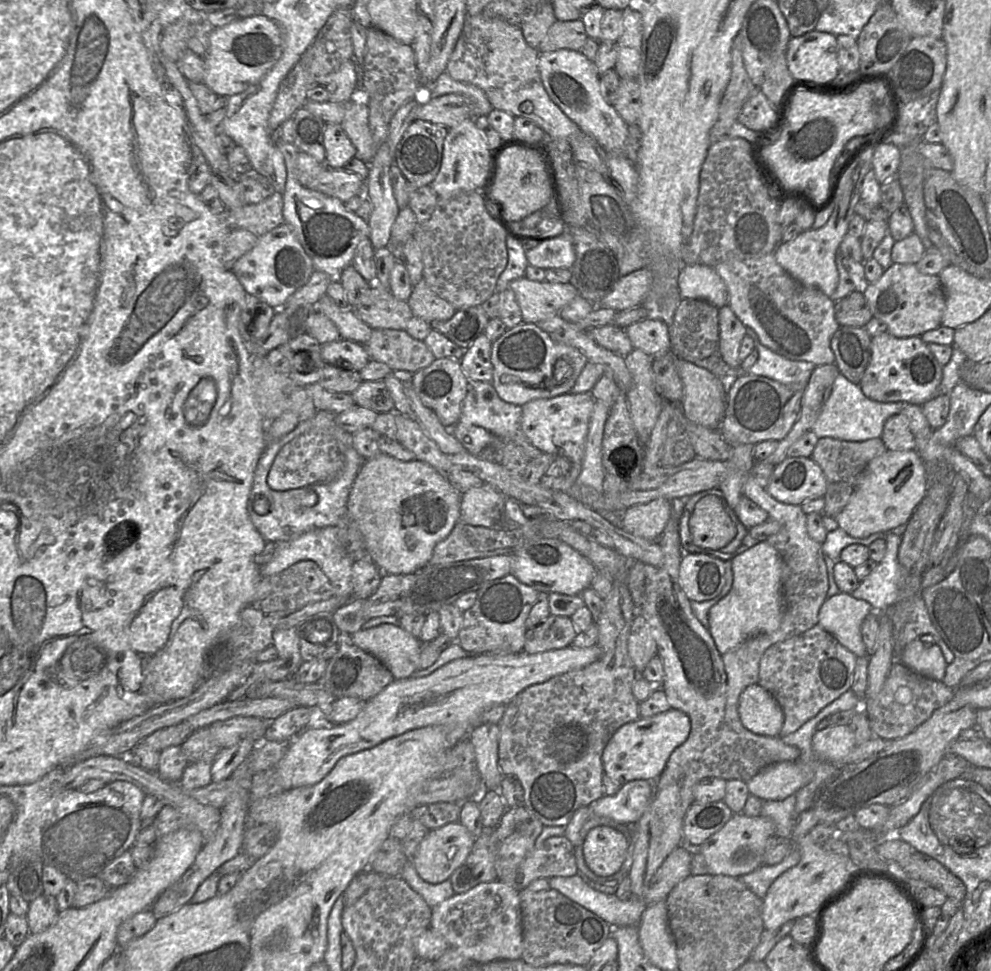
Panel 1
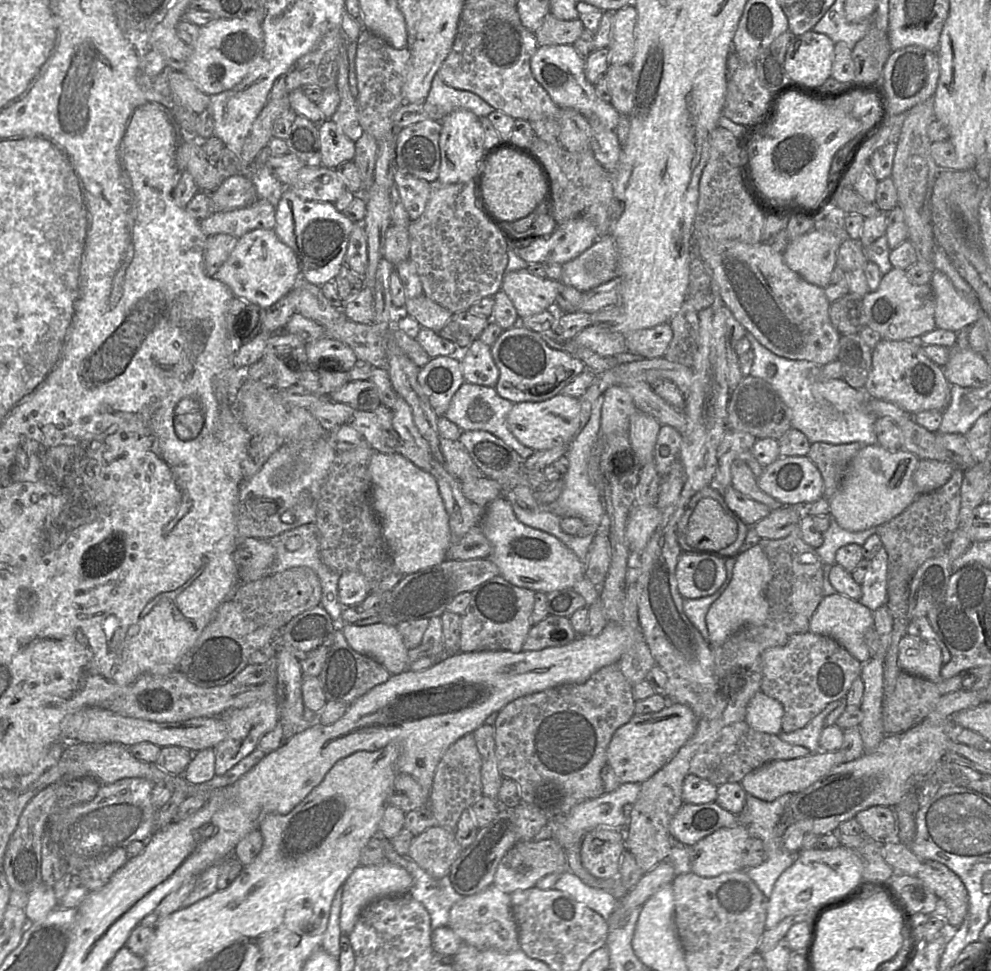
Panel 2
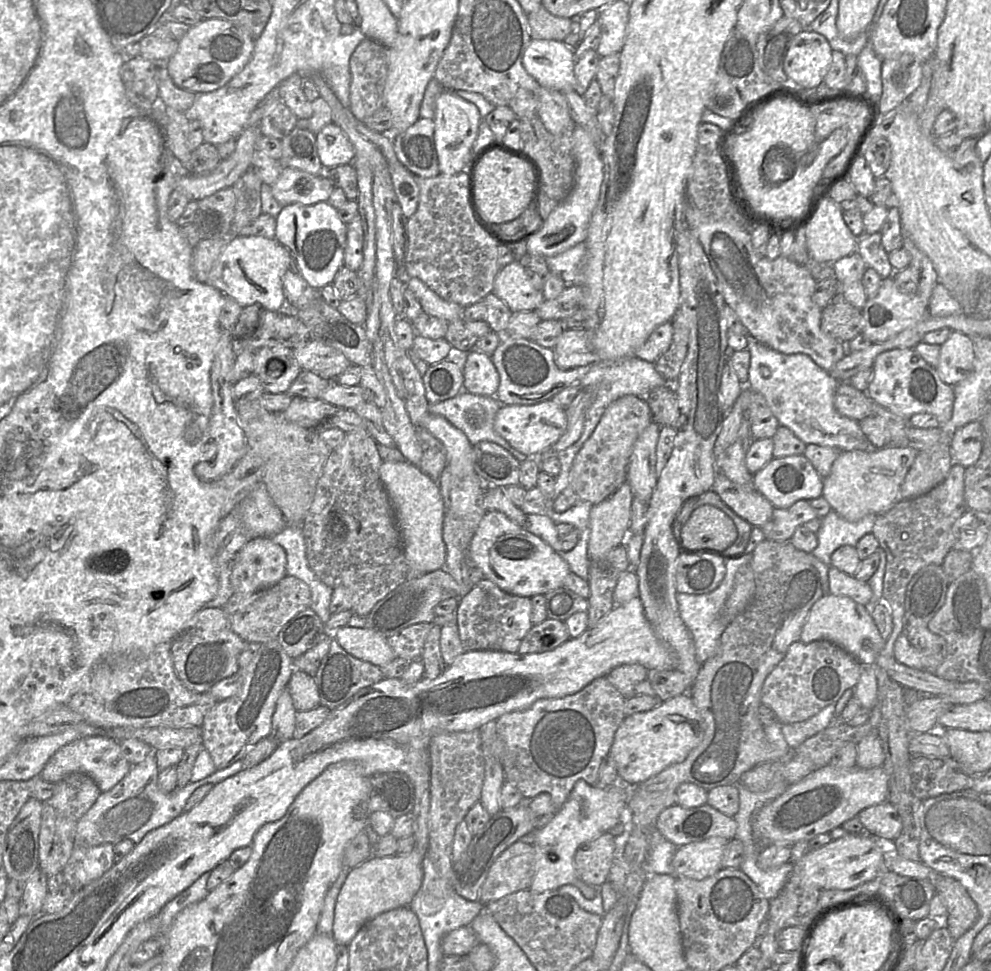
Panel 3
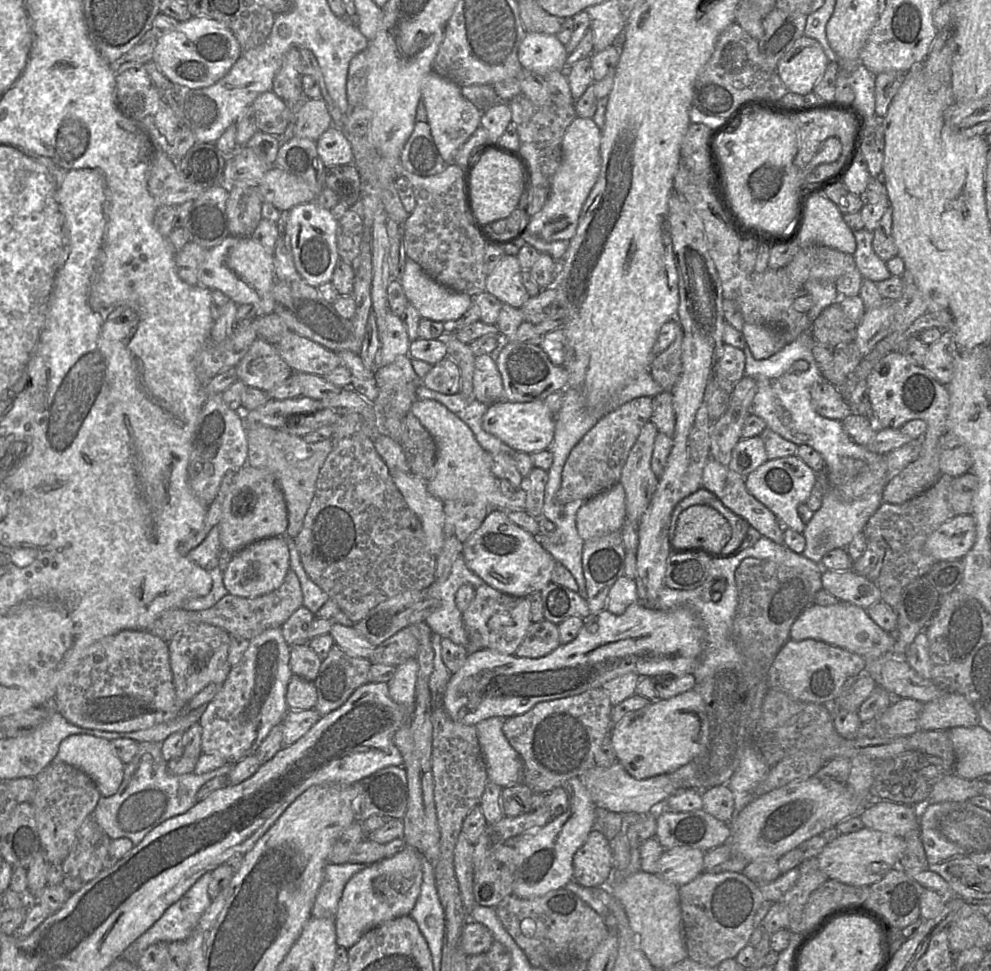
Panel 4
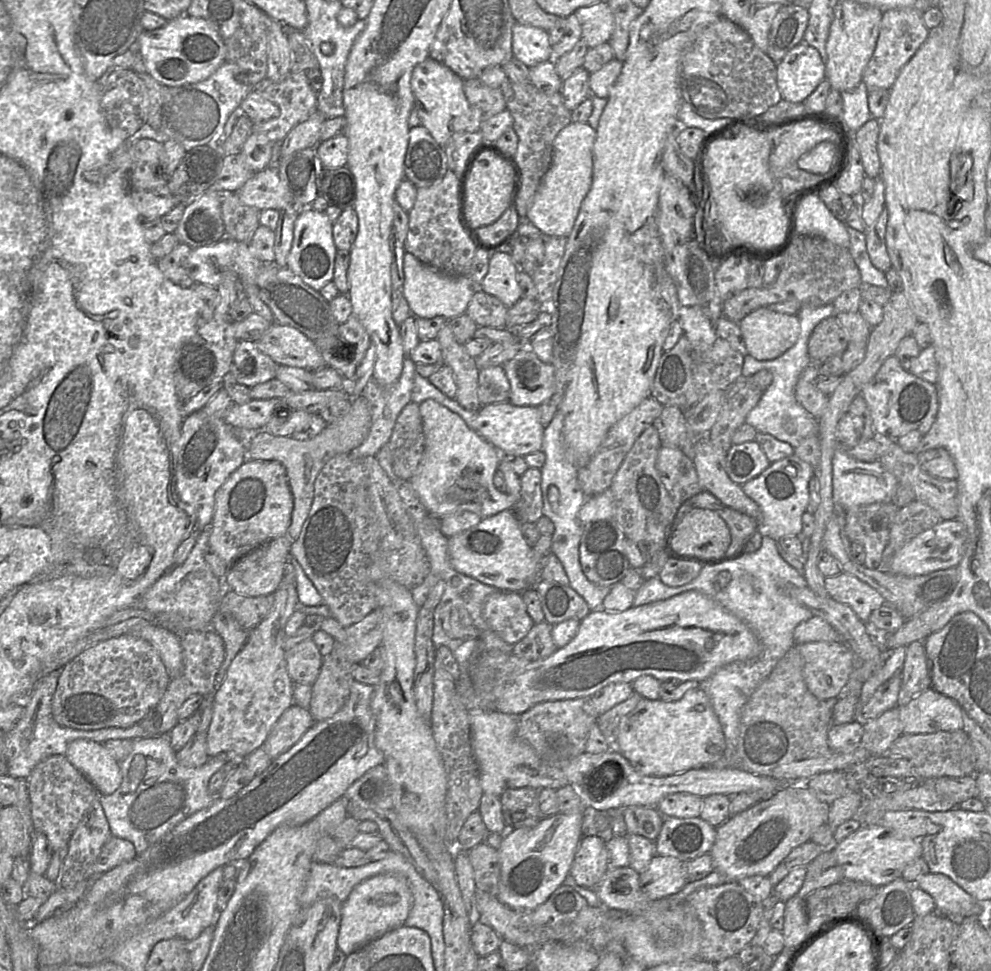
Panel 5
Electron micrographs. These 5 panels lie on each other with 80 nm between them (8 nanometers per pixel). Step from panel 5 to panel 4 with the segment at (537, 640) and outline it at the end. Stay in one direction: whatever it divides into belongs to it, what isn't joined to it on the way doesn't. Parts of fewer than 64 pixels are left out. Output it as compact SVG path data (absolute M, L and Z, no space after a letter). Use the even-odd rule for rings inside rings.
M546 619L532 623L515 656L541 658L561 645L558 625Z

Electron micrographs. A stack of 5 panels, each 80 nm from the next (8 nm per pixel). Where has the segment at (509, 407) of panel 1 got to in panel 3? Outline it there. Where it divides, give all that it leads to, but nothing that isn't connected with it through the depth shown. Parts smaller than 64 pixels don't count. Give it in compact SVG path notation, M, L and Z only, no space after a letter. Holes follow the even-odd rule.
M463 388L452 398L429 403L429 412L445 417L466 434L472 445L481 441L494 442L523 461L528 455L517 451L494 430L495 416L503 405L496 396L476 395Z

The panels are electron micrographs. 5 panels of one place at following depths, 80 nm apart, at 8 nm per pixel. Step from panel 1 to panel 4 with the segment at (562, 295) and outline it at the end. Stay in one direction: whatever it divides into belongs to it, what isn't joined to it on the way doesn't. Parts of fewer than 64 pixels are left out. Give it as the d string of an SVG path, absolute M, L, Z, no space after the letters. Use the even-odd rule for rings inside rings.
M504 254L487 276L485 291L495 296L503 304L521 308L530 298L522 283L522 271L516 256Z

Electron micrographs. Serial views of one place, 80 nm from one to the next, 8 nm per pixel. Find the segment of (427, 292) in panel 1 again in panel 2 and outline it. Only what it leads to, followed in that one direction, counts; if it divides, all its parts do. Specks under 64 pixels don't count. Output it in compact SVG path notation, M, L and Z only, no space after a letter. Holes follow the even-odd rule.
M424 294L408 299L403 313L414 318L422 328L439 333L447 324L452 313L438 305Z

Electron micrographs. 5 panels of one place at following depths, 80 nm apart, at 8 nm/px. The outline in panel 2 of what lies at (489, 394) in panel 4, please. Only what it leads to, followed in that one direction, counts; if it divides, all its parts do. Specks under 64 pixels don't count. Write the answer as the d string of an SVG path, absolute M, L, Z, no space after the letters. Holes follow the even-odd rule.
M477 338L466 350L461 362L465 382L494 387L499 379L499 370L493 360L491 347Z

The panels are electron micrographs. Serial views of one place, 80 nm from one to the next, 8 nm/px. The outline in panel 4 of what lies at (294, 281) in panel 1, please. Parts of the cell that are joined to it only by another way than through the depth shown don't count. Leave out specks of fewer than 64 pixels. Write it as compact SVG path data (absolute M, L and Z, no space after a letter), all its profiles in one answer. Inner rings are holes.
M228 236L220 245L209 249L198 270L199 285L223 292L238 306L254 305L259 315L274 312L272 287L275 280L274 256L252 237Z

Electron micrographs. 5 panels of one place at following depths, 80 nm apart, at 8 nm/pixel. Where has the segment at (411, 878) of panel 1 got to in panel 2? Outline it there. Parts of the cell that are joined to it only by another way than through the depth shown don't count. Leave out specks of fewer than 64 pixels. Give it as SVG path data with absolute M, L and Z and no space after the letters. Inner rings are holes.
M384 839L384 855L386 861L397 864L410 873L413 884L409 894L428 911L431 934L438 928L448 927L451 907L464 897L453 889L449 875L434 879L407 856L398 854L386 839Z

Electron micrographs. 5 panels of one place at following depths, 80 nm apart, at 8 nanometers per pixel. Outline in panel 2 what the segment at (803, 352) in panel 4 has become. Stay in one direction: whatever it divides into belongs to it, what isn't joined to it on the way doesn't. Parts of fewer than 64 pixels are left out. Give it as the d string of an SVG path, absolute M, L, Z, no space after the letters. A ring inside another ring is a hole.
M746 332L754 353L750 375L766 381L786 405L792 428L801 431L809 442L829 444L877 444L874 422L877 417L867 412L867 399L862 390L852 388L843 379L820 380L821 366L806 360L789 360L762 346ZM833 519L830 526L822 533L823 542L816 548L816 552L822 563L832 566L835 563L837 550L847 544L863 545L864 542L876 533L876 528L869 528L859 532L851 532L841 528Z

